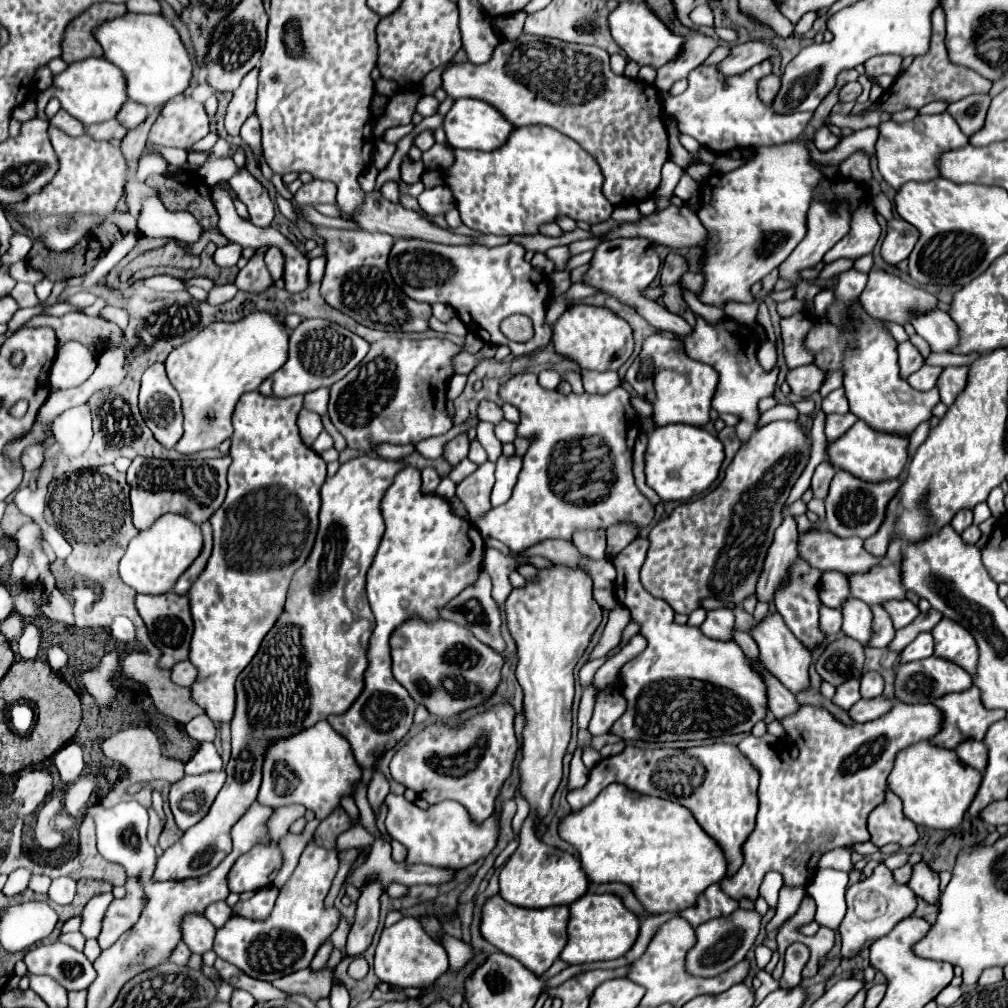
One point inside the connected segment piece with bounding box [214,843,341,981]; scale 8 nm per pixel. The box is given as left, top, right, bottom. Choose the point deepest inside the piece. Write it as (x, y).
(286, 942)

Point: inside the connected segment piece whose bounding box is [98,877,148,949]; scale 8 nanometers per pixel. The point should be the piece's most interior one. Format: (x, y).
(121, 915)

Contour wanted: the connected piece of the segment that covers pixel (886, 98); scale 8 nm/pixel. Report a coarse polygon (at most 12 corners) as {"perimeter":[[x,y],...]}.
{"perimeter":[[942,7],[932,45],[862,113],[920,109],[988,93],[992,83],[950,63]]}

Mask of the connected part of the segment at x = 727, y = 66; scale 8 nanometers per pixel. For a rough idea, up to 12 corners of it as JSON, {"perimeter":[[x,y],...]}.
{"perimeter":[[746,41],[718,65],[738,75],[778,51],[764,41]]}

